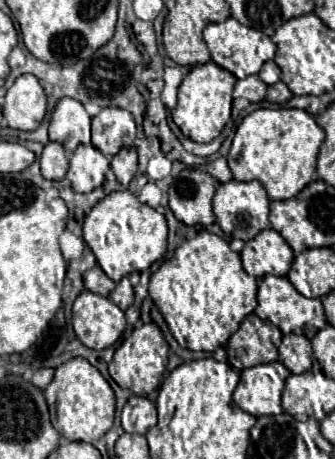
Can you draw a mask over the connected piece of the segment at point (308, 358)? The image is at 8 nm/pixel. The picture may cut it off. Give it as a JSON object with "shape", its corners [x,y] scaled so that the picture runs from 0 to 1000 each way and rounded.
{"shape":[[[854,728],[842,736],[842,749],[830,758],[836,767],[836,789],[872,810],[872,815],[901,815],[931,797],[931,754],[913,732],[890,728]]]}

